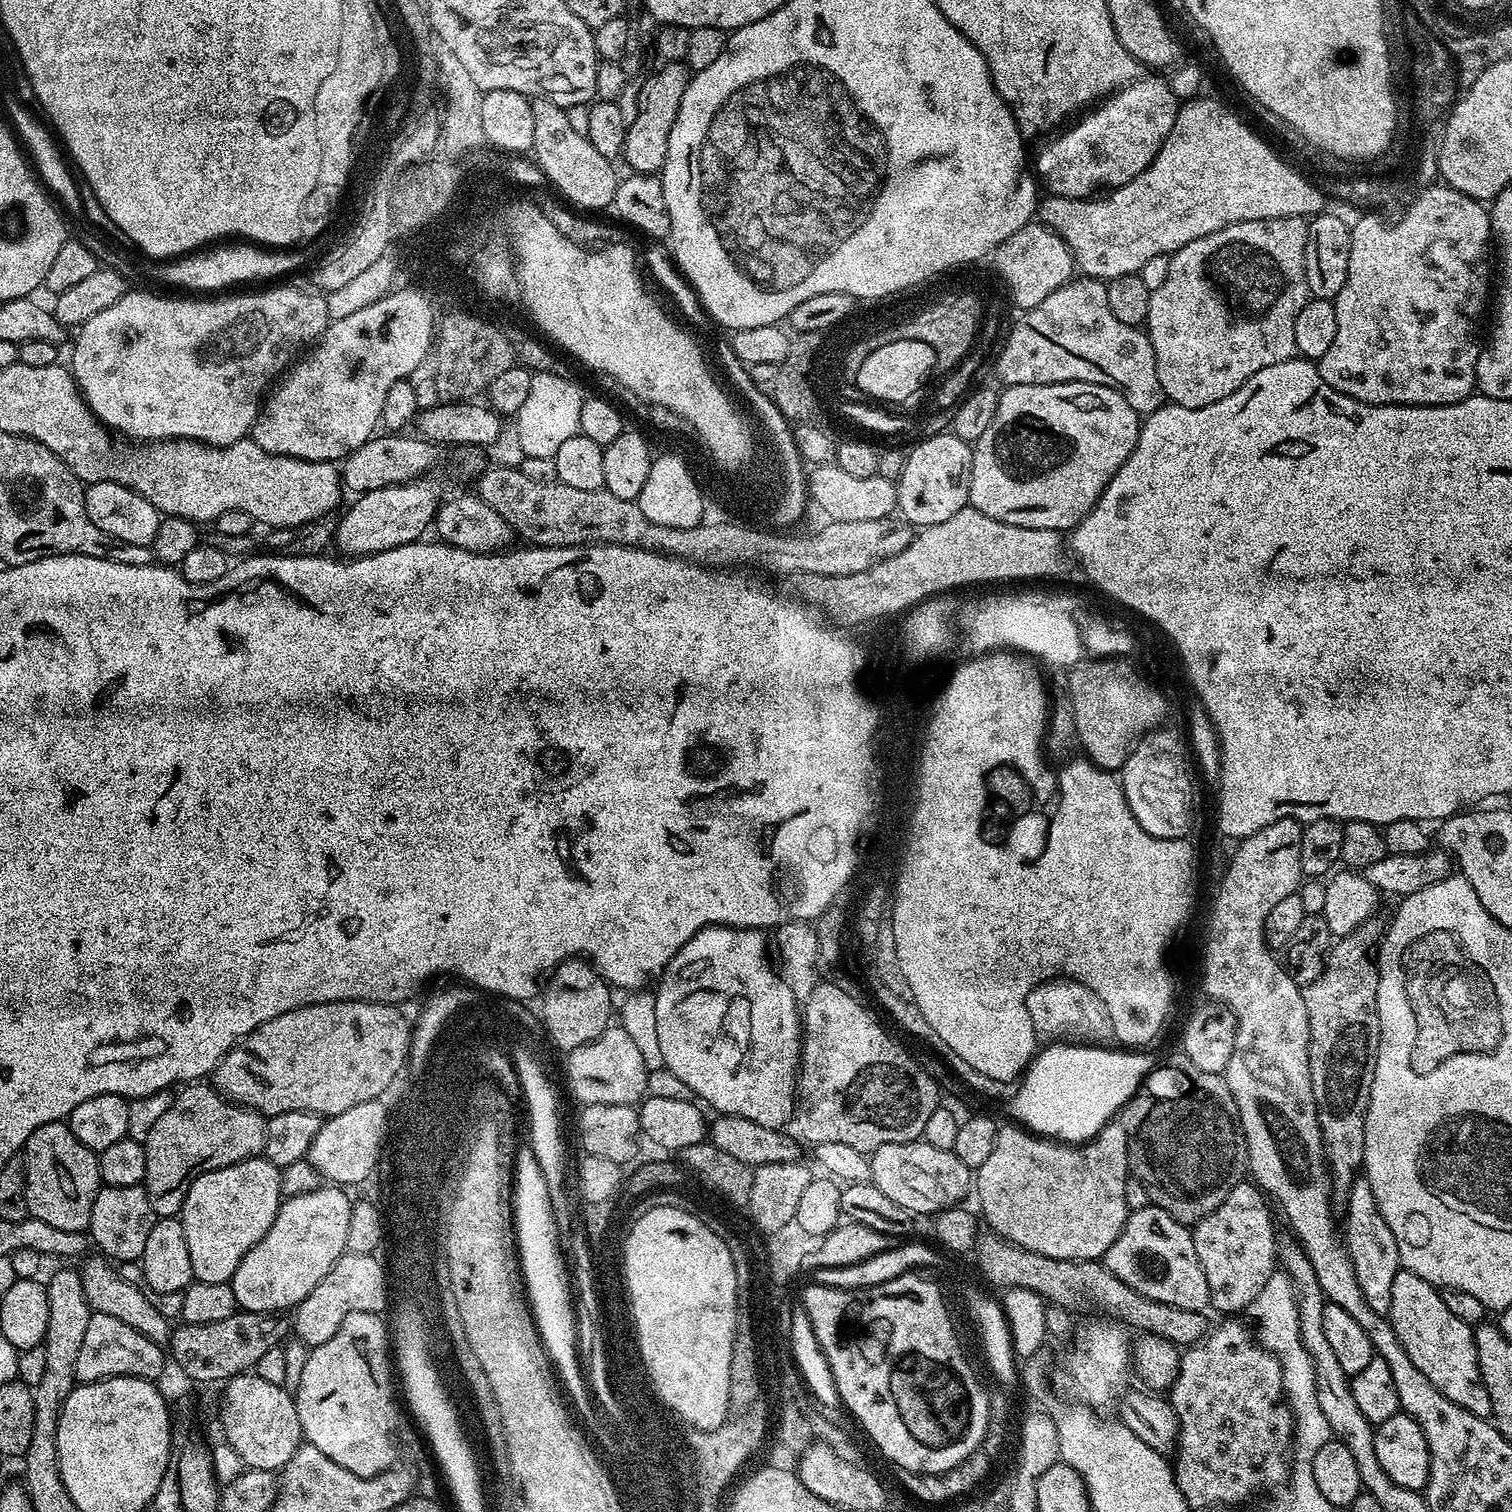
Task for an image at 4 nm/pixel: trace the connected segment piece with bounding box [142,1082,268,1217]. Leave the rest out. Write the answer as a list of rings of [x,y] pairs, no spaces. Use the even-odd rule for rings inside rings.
[[[192,1082],[181,1087],[175,1093],[170,1110],[166,1110],[166,1114],[162,1114],[158,1122],[154,1122],[154,1130],[150,1130],[150,1134],[142,1142],[146,1154],[143,1185],[150,1198],[150,1206],[154,1206],[157,1217],[179,1217],[180,1207],[184,1204],[189,1186],[202,1174],[259,1157],[266,1146],[267,1129],[267,1119],[261,1113],[229,1102],[211,1083]]]

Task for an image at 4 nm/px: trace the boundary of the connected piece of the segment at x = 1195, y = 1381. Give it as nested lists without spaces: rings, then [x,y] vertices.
[[[1234,1318],[1221,1320],[1224,1321],[1217,1328],[1215,1325],[1197,1344],[1183,1349],[1177,1377],[1170,1387],[1170,1403],[1180,1427],[1174,1449],[1176,1485],[1192,1510],[1240,1504],[1276,1479],[1287,1481],[1290,1475],[1289,1454],[1295,1421],[1283,1398],[1280,1363],[1272,1352],[1260,1345],[1246,1324]]]

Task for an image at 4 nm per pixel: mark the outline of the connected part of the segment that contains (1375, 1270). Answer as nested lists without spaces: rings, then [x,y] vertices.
[[[1357,1178],[1348,1188],[1346,1199],[1348,1209],[1344,1212],[1344,1220],[1342,1216],[1342,1235],[1350,1254],[1350,1262],[1354,1262],[1354,1278],[1358,1278],[1362,1298],[1366,1298],[1370,1310],[1374,1310],[1379,1316],[1387,1316],[1390,1310],[1390,1290],[1394,1287],[1394,1274],[1402,1271],[1398,1242],[1394,1242],[1394,1234],[1390,1234],[1390,1226],[1386,1226],[1382,1210],[1378,1210],[1378,1202],[1368,1179]]]

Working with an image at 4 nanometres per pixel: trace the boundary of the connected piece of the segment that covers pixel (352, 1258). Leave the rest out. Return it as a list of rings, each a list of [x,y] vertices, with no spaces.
[[[353,1252],[340,1256],[338,1262],[334,1262],[334,1266],[326,1274],[326,1278],[322,1278],[322,1282],[318,1282],[318,1286],[314,1286],[310,1294],[306,1294],[303,1302],[296,1305],[294,1309],[295,1339],[301,1340],[303,1344],[315,1346],[326,1342],[326,1338],[334,1335],[334,1330],[342,1326],[342,1318],[346,1318],[346,1314],[383,1313],[388,1300],[390,1304],[390,1288],[388,1292],[389,1281],[386,1279],[385,1265],[381,1261],[379,1264],[376,1259],[375,1255],[367,1256]]]

